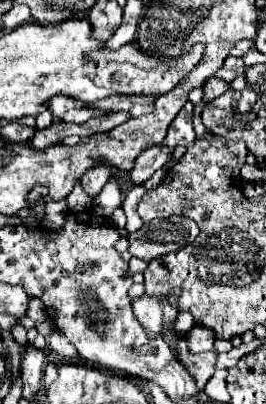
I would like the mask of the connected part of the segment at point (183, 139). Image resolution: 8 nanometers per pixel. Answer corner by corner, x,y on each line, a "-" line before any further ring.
186,102
182,112
178,112
178,116
172,120
170,128
168,128
168,136
162,144
166,144
168,148
178,148
178,146
190,146
196,140
194,128
192,128
192,102

